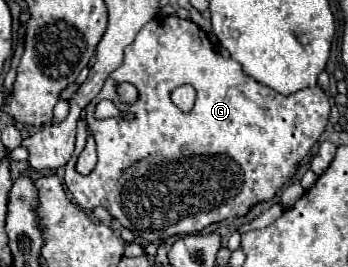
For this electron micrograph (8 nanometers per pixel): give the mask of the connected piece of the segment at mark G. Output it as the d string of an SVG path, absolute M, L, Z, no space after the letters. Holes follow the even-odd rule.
M157 16L147 22L135 42L125 48L123 64L107 78L103 90L89 108L85 108L85 124L97 142L99 160L95 170L89 176L81 176L75 166L67 166L65 184L83 210L91 212L97 206L105 206L113 218L147 242L159 242L179 234L195 234L227 218L247 216L253 206L269 202L277 190L293 178L299 162L323 134L327 120L329 98L321 86L283 96L247 76L235 60L219 56L207 34L191 20ZM119 82L131 82L137 88L137 102L127 104L119 100ZM183 84L191 84L197 90L195 106L187 114L183 114L169 98L171 90ZM103 98L111 100L119 110L135 112L135 120L97 120L93 116L95 106Z

